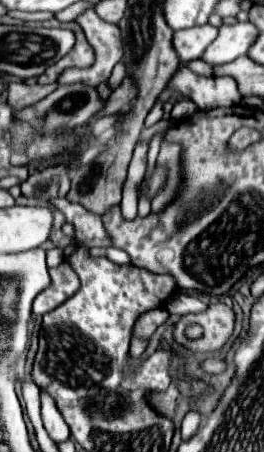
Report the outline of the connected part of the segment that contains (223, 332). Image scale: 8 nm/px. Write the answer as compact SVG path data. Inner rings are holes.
M216 302L210 304L206 312L180 316L180 320L174 326L172 338L176 344L184 346L190 352L216 352L230 340L232 332L234 332L234 310L222 302ZM192 322L204 328L204 338L200 338L198 344L194 346L186 346L184 342L188 342L188 338L184 336L184 328Z

